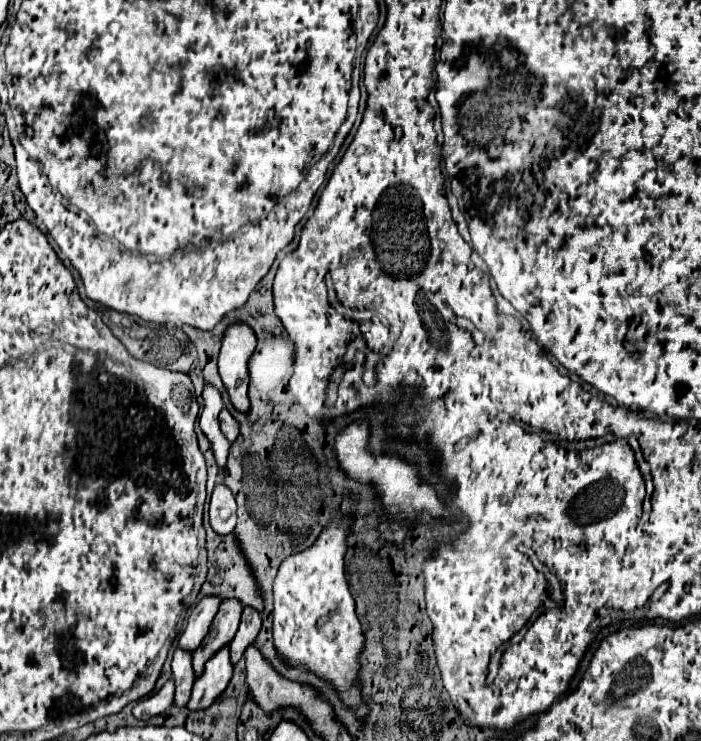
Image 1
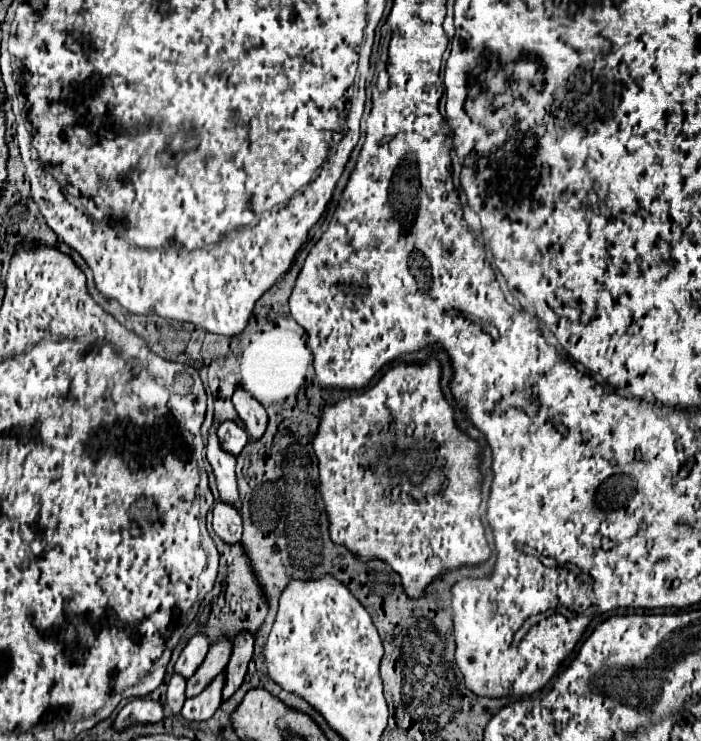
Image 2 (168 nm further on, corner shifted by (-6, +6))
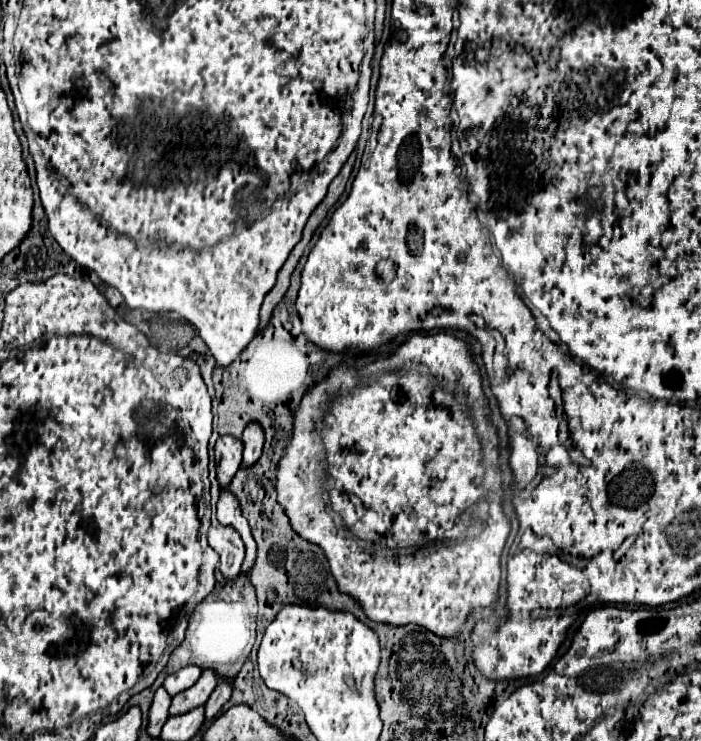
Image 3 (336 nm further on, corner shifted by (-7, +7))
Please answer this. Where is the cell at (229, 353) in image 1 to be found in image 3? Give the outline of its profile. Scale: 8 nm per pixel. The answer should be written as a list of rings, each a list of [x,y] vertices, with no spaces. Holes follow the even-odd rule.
[[[251,421],[247,423],[243,435],[241,435],[241,441],[245,445],[243,449],[243,465],[253,465],[259,455],[261,455],[261,449],[263,449],[263,441],[265,441],[265,433],[261,429],[261,425],[257,421]]]

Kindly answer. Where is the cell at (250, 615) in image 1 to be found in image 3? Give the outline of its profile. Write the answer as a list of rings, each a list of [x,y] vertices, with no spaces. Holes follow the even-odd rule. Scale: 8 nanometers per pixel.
[[[223,677],[223,679],[219,681],[219,685],[213,689],[213,693],[211,693],[211,697],[207,699],[207,703],[205,703],[205,719],[207,719],[207,721],[211,721],[211,719],[215,719],[215,717],[219,715],[221,707],[223,707],[223,705],[229,701],[229,697],[231,697],[231,691],[233,691],[233,679]]]

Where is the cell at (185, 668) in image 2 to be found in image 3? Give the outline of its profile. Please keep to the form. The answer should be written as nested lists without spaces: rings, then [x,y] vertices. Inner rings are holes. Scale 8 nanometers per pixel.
[[[187,665],[187,667],[179,669],[177,673],[169,675],[169,677],[165,679],[163,687],[165,687],[165,689],[171,693],[171,695],[181,693],[183,689],[191,687],[191,685],[193,685],[193,683],[199,679],[199,673],[201,673],[201,667],[197,667],[197,665]]]

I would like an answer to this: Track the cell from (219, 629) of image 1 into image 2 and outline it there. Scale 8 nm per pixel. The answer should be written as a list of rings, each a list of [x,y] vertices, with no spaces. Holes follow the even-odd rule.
[[[226,640],[210,646],[206,660],[202,662],[202,666],[194,672],[194,676],[186,682],[186,698],[198,696],[218,674],[222,674],[222,670],[228,664],[232,652],[232,644]]]

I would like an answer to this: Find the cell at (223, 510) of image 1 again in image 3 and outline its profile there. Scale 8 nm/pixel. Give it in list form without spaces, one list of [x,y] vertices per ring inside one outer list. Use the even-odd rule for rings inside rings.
[[[219,525],[209,529],[209,545],[219,553],[221,563],[219,569],[227,579],[239,575],[243,559],[245,559],[245,545],[239,533],[231,525]]]

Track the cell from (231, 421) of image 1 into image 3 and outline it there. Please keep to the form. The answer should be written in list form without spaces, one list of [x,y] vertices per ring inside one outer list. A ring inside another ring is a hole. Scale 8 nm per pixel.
[[[223,435],[215,443],[215,459],[217,459],[217,479],[219,485],[229,485],[243,459],[243,441],[233,435]]]

